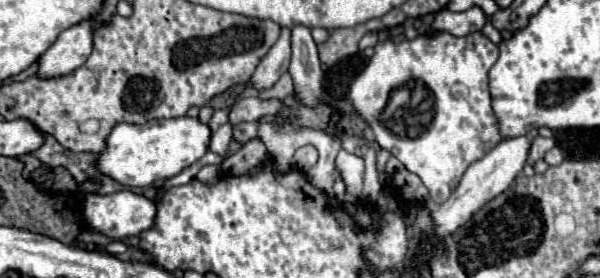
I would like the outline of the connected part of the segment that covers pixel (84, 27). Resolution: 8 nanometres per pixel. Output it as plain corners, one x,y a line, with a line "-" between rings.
83,21
63,31
57,41
39,57
37,77
55,79
81,67
91,55
91,39
97,27
99,25
95,21

